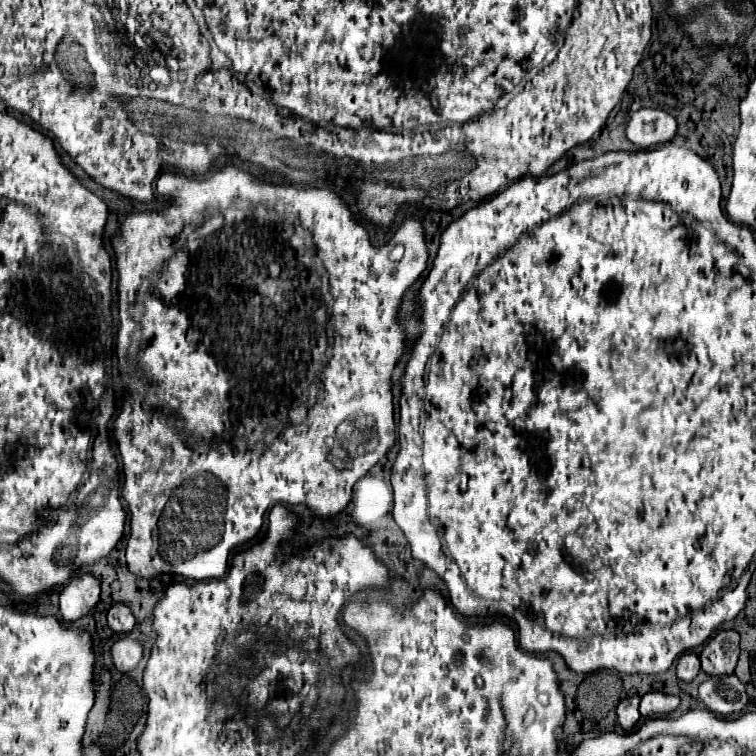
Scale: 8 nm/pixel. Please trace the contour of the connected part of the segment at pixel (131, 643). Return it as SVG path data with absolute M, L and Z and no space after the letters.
M124 637L124 639L120 639L120 641L112 647L114 665L116 665L116 669L122 671L122 673L132 671L132 669L140 663L142 655L144 655L142 641L132 639L132 637Z

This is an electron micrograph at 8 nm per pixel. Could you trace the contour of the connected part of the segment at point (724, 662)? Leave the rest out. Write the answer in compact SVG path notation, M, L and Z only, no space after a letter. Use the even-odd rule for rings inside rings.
M732 629L718 631L700 653L702 669L712 677L734 673L734 667L738 663L738 653L740 653L738 641L740 635L736 631Z

